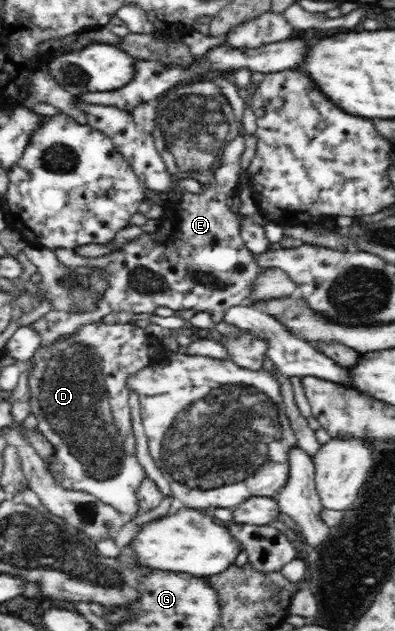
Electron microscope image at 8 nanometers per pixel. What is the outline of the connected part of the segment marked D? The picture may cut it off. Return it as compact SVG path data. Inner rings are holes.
M92 323L81 325L77 331L78 334L72 335L72 338L61 337L53 345L42 345L34 352L34 369L29 379L31 413L37 418L36 429L53 447L53 456L46 463L57 483L66 490L92 494L131 521L141 512L137 490L146 474L136 458L127 378L138 370L143 372L146 366L160 360L162 354L166 354L166 348L160 344L159 337L146 336L142 330L130 324L106 326Z

